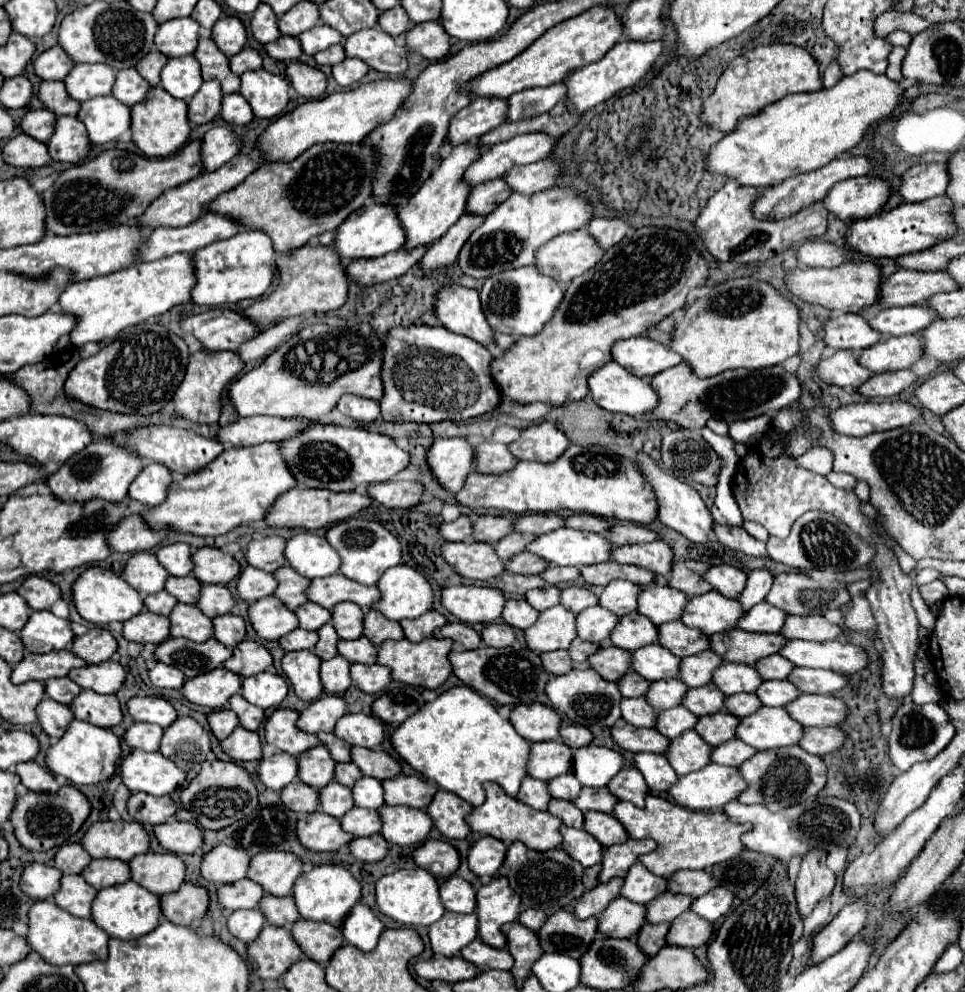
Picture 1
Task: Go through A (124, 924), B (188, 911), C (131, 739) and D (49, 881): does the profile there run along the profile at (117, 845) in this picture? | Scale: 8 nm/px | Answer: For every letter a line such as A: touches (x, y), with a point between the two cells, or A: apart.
A: apart
B: apart
C: apart
D: apart

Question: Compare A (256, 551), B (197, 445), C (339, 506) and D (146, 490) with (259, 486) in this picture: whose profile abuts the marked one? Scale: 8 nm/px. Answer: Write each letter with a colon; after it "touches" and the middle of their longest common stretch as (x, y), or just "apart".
A: apart
B: touches (203, 468)
C: touches (277, 498)
D: touches (166, 497)

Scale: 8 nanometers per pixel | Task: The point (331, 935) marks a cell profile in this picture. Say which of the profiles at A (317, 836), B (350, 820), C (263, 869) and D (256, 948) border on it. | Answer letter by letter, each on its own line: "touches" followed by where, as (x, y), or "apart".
A: apart
B: apart
C: apart
D: touches (295, 941)

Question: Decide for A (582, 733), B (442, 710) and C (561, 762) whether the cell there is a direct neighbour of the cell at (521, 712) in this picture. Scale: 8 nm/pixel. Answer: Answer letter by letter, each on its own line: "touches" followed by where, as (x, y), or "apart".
A: touches (558, 731)
B: touches (517, 732)
C: touches (544, 740)

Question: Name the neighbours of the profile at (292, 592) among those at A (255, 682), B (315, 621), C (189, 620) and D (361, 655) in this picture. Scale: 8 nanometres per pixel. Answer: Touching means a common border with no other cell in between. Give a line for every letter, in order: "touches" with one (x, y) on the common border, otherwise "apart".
A: apart
B: touches (300, 605)
C: apart
D: apart

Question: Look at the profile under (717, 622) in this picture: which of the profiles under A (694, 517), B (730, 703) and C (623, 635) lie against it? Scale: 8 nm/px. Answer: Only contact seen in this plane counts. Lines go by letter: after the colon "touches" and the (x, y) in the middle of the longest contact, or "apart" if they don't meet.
A: apart
B: apart
C: apart

